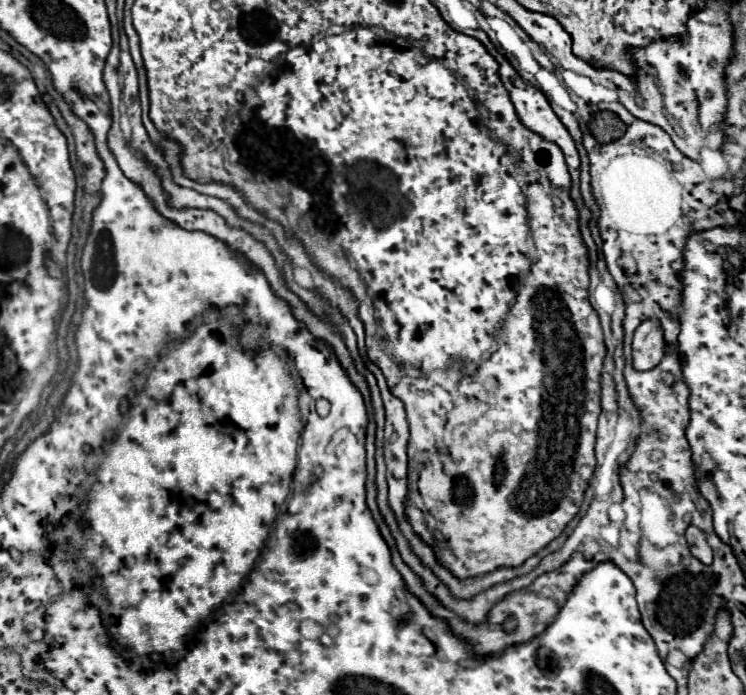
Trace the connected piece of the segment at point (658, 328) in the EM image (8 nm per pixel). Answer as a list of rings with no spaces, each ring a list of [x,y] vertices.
[[[649,318],[635,330],[633,338],[633,366],[635,370],[655,368],[665,354],[663,326],[657,318]]]

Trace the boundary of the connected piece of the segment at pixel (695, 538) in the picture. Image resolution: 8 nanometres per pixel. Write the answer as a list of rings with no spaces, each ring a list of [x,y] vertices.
[[[689,526],[687,532],[685,532],[685,538],[687,538],[687,544],[691,548],[691,554],[695,558],[699,558],[703,564],[711,564],[713,560],[713,552],[705,540],[705,534],[703,530],[699,530],[697,526]]]

